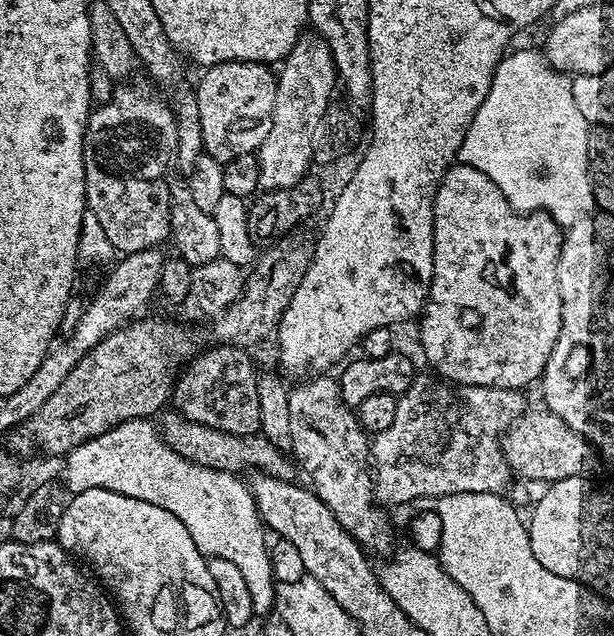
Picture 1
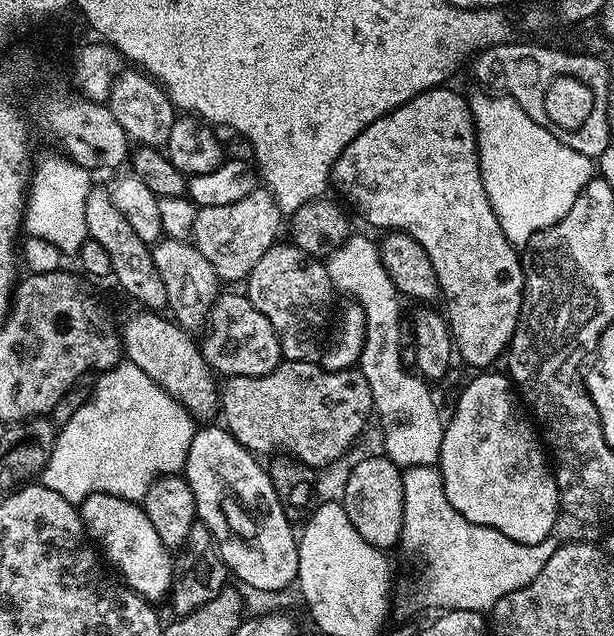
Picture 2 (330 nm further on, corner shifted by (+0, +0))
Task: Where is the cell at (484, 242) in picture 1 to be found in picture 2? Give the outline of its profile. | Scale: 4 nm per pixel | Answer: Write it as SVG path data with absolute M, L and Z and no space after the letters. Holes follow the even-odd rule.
M437 86L435 88L425 88L413 100L407 100L406 103L398 106L393 112L387 112L385 116L379 116L377 120L367 124L356 135L354 142L350 142L338 154L338 158L332 167L330 180L334 188L337 188L350 203L357 204L360 207L361 214L374 227L384 228L380 230L404 232L408 236L413 236L418 242L418 246L422 246L422 250L426 250L426 254L430 254L430 262L434 262L434 274L438 274L441 297L447 298L447 296L452 296L448 300L446 319L452 331L455 351L459 359L461 356L466 363L476 367L476 370L484 370L491 367L493 365L491 363L499 355L501 357L512 342L512 335L520 321L520 302L524 295L524 273L526 268L523 263L520 265L521 253L506 238L506 234L502 234L502 226L490 206L490 198L486 198L486 186L482 186L480 159L476 153L476 123L472 121L472 111L468 109L468 100L465 97L460 97L454 89L448 87Z

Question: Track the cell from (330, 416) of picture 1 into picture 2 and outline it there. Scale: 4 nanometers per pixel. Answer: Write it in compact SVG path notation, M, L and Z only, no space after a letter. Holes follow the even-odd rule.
M221 291L212 303L207 332L208 337L202 340L202 351L213 373L221 377L270 374L282 362L274 326L266 322L264 315L249 302L247 295Z

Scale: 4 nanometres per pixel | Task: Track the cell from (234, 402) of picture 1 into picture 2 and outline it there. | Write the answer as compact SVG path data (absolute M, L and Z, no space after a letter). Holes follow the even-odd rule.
M311 359L284 360L273 372L261 376L227 377L218 392L218 408L222 416L224 412L223 427L251 453L272 454L277 449L286 449L287 455L296 457L314 470L321 470L327 464L342 459L348 447L359 438L360 431L367 426L368 415L371 417L374 412L372 391L360 371L351 367L331 372Z

